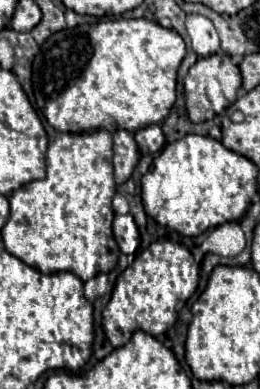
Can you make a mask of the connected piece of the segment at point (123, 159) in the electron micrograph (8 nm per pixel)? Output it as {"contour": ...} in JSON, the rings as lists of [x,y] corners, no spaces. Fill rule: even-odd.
{"contour":[[[128,130],[114,132],[114,158],[112,158],[112,162],[114,162],[114,174],[116,174],[118,184],[122,184],[130,178],[138,160],[140,160],[140,150],[134,140],[134,134]]]}

